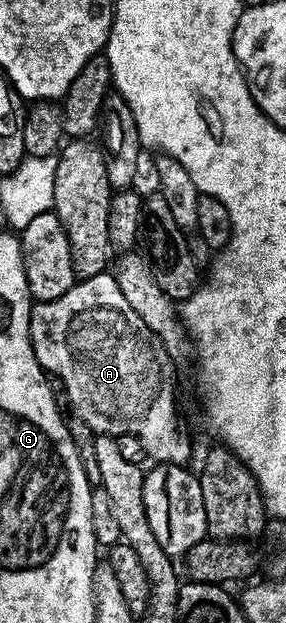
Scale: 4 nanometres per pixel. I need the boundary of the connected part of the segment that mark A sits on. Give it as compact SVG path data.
M112 272L78 280L67 295L59 295L59 299L54 301L36 302L29 311L29 338L41 368L65 384L69 401L81 416L78 418L94 434L115 438L139 435L139 439L143 439L146 458L163 465L185 465L188 462L193 445L181 430L181 421L177 418L175 358L168 353L151 327L139 317L135 307L127 303Z

